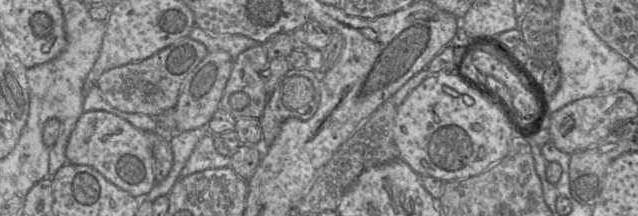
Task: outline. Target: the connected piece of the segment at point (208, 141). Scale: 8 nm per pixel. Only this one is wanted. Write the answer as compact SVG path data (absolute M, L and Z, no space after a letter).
M208 133L197 143L179 178L196 172L230 166L230 157L221 155L215 149L214 136L212 133Z

